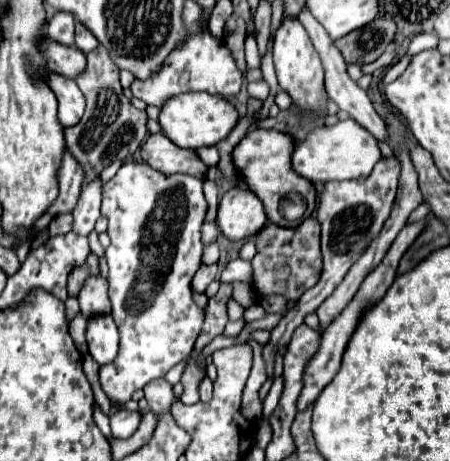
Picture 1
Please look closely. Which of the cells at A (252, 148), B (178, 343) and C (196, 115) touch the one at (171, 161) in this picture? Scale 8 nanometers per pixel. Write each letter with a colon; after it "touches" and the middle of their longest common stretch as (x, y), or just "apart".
A: apart
B: touches (168, 174)
C: touches (176, 144)

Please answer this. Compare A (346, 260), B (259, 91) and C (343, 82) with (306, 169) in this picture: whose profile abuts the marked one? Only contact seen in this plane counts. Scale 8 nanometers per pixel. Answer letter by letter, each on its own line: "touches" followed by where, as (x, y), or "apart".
A: touches (356, 178)
B: apart
C: touches (364, 128)

